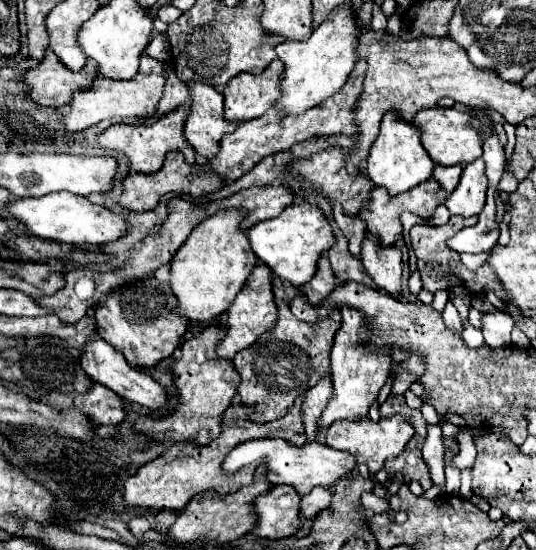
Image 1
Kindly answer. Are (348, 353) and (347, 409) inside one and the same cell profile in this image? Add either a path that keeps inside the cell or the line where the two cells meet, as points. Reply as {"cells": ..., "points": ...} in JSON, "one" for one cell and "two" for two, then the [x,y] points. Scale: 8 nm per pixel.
{"cells":"one","points":[[345,366],[338,387]]}

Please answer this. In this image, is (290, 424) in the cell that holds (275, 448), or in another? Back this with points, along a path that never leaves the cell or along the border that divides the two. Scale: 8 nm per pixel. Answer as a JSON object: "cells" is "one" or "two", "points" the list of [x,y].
{"cells":"two","points":[[239,472],[226,476],[222,472],[221,465],[229,451],[245,441],[262,438],[281,438],[299,447],[306,443]]}

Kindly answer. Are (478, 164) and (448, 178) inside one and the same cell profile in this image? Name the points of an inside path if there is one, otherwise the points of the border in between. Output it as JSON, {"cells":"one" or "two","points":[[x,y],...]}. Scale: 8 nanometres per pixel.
{"cells":"two","points":[[443,199],[451,195],[459,186],[463,167]]}

